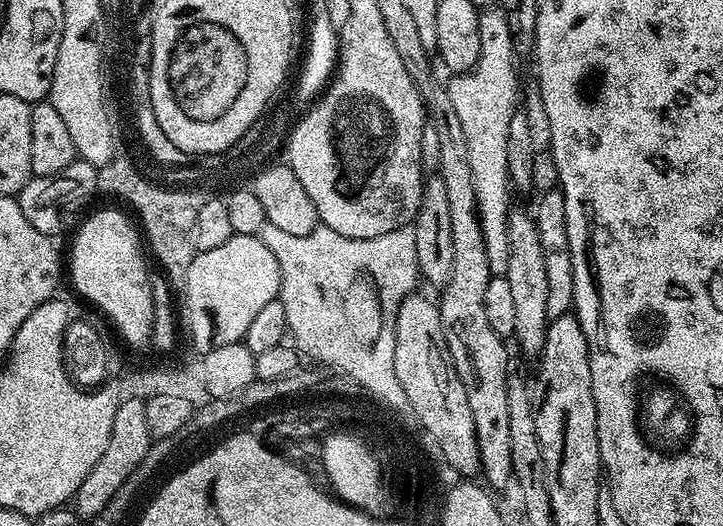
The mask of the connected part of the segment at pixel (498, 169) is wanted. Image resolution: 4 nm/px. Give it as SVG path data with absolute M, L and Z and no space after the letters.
M493 6L489 12L481 11L478 34L481 35L482 46L475 66L469 72L453 75L452 81L447 81L446 87L450 94L450 102L454 105L454 111L462 121L462 131L466 134L466 146L470 149L470 174L474 177L474 192L480 211L482 238L486 238L486 262L490 262L493 276L504 276L506 265L508 265L508 255L510 255L508 249L510 241L506 236L506 218L509 208L514 204L506 166L506 133L510 131L510 118L518 110L518 104L516 104L516 99L520 96L520 76L516 73L518 55L510 34L508 15L499 7Z

